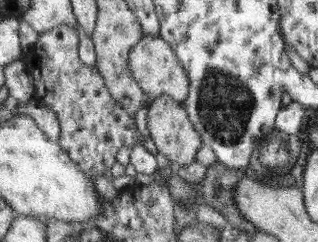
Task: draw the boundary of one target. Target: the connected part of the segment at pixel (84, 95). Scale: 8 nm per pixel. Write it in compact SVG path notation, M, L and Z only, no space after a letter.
M64 23L55 29L51 29L49 31L45 31L40 34L39 41L35 45L36 53L37 53L37 69L41 69L41 71L37 71L39 75L41 75L41 83L39 83L39 79L35 79L37 81L37 97L41 99L41 105L46 105L51 108L53 112L56 114L57 119L60 124L60 146L73 158L73 161L87 174L87 175L101 175L106 176L108 174L109 169L113 169L113 165L117 163L117 153L119 153L119 149L121 147L125 147L125 145L134 148L137 144L142 145L142 137L139 134L139 131L135 127L135 120L133 115L127 113L121 107L121 104L112 96L112 93L109 91L106 81L104 77L100 74L99 69L90 67L80 58L80 35L78 34L78 30L74 27L68 25L68 23Z

